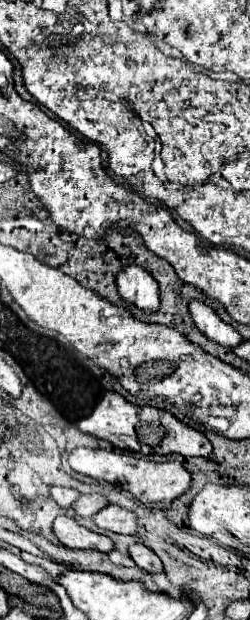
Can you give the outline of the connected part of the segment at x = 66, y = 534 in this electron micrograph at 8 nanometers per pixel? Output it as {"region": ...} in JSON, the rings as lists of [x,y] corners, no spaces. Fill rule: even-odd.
{"region":[[[57,516],[53,522],[53,532],[59,538],[59,542],[69,548],[81,548],[81,550],[91,548],[107,554],[113,550],[111,538],[83,528],[75,518],[69,518],[69,516]]]}

